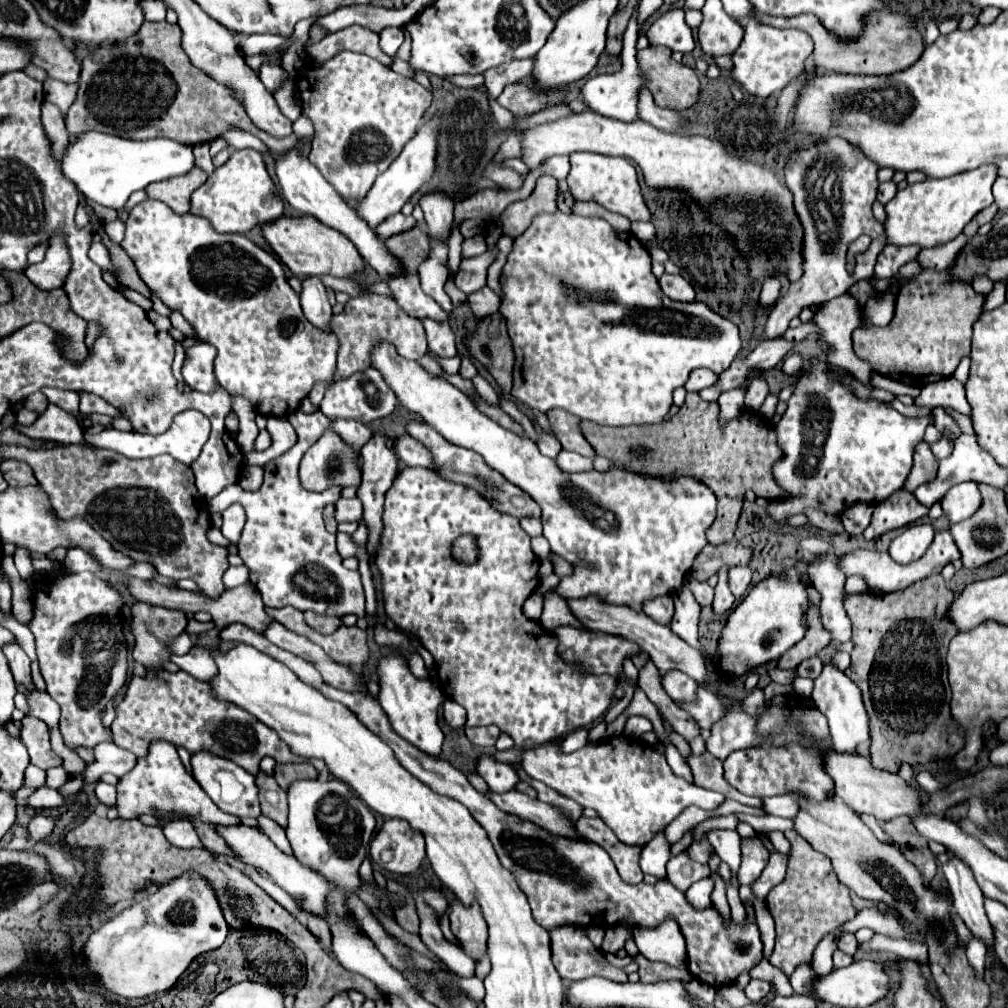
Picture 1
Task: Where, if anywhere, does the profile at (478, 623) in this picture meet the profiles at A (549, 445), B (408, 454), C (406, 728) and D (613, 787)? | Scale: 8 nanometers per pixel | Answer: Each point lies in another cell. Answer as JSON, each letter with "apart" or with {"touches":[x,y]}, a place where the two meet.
{"A":"apart","B":{"touches":[417,465]},"C":{"touches":[442,689]},"D":{"touches":[541,743]}}

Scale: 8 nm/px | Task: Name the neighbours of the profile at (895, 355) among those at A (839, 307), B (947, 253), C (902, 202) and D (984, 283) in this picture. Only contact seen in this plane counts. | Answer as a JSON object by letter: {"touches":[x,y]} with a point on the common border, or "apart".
{"A":{"touches":[855,352]},"B":{"touches":[936,268]},"C":"apart","D":{"touches":[976,291]}}

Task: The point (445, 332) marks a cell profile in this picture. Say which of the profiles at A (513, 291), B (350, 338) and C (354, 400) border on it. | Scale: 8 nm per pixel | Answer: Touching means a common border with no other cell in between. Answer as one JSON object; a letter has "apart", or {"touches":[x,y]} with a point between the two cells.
{"A":"apart","B":{"touches":[425,335]},"C":"apart"}

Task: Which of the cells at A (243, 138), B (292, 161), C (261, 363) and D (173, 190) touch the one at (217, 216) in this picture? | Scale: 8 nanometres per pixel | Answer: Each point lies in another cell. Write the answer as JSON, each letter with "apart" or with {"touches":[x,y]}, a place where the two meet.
{"A":{"touches":[247,147]},"B":{"touches":[280,192]},"C":{"touches":[212,227]},"D":{"touches":[193,191]}}

